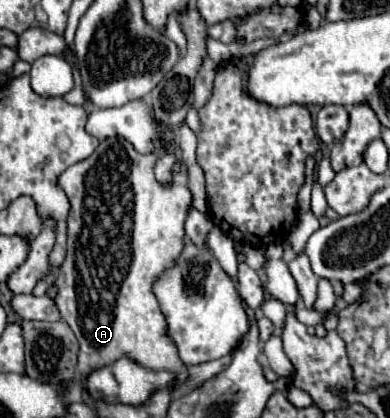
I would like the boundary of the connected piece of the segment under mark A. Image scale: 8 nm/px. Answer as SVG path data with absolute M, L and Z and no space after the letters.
M124 137L116 139L104 139L94 149L94 153L68 167L60 179L58 185L64 189L68 201L70 201L70 213L68 213L68 247L66 247L66 259L56 269L54 289L56 289L56 305L62 313L62 319L72 327L72 331L78 337L80 351L78 351L78 371L80 379L88 377L94 369L106 367L120 357L128 357L152 371L170 371L176 375L174 389L182 385L188 377L188 367L182 363L176 343L168 335L168 323L166 317L158 305L156 295L152 293L152 285L164 273L170 269L178 255L186 247L186 233L184 233L184 221L188 217L188 211L192 209L192 193L188 189L188 173L178 157L174 169L172 169L172 183L162 185L154 177L154 165L164 153L176 153L178 143L176 141L160 141L160 149L156 153L138 153L132 143L128 143Z

